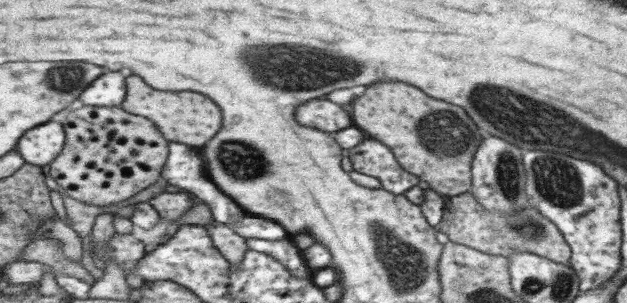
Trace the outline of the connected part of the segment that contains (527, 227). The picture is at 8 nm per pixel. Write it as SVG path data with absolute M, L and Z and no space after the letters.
M470 192L447 197L444 201L442 221L437 227L440 232L444 232L444 234L449 236L450 241L462 243L473 247L474 250L491 255L508 258L512 249L515 249L525 251L526 253L534 253L557 263L570 264L569 260L572 257L573 250L570 248L569 243L566 242L561 230L558 230L558 227L550 222L549 219L546 219L536 208L526 208L526 210L520 210L520 212L510 214L510 216L498 216L498 214L490 214L490 211L485 210L481 203L477 201L477 198L474 198L474 195Z

